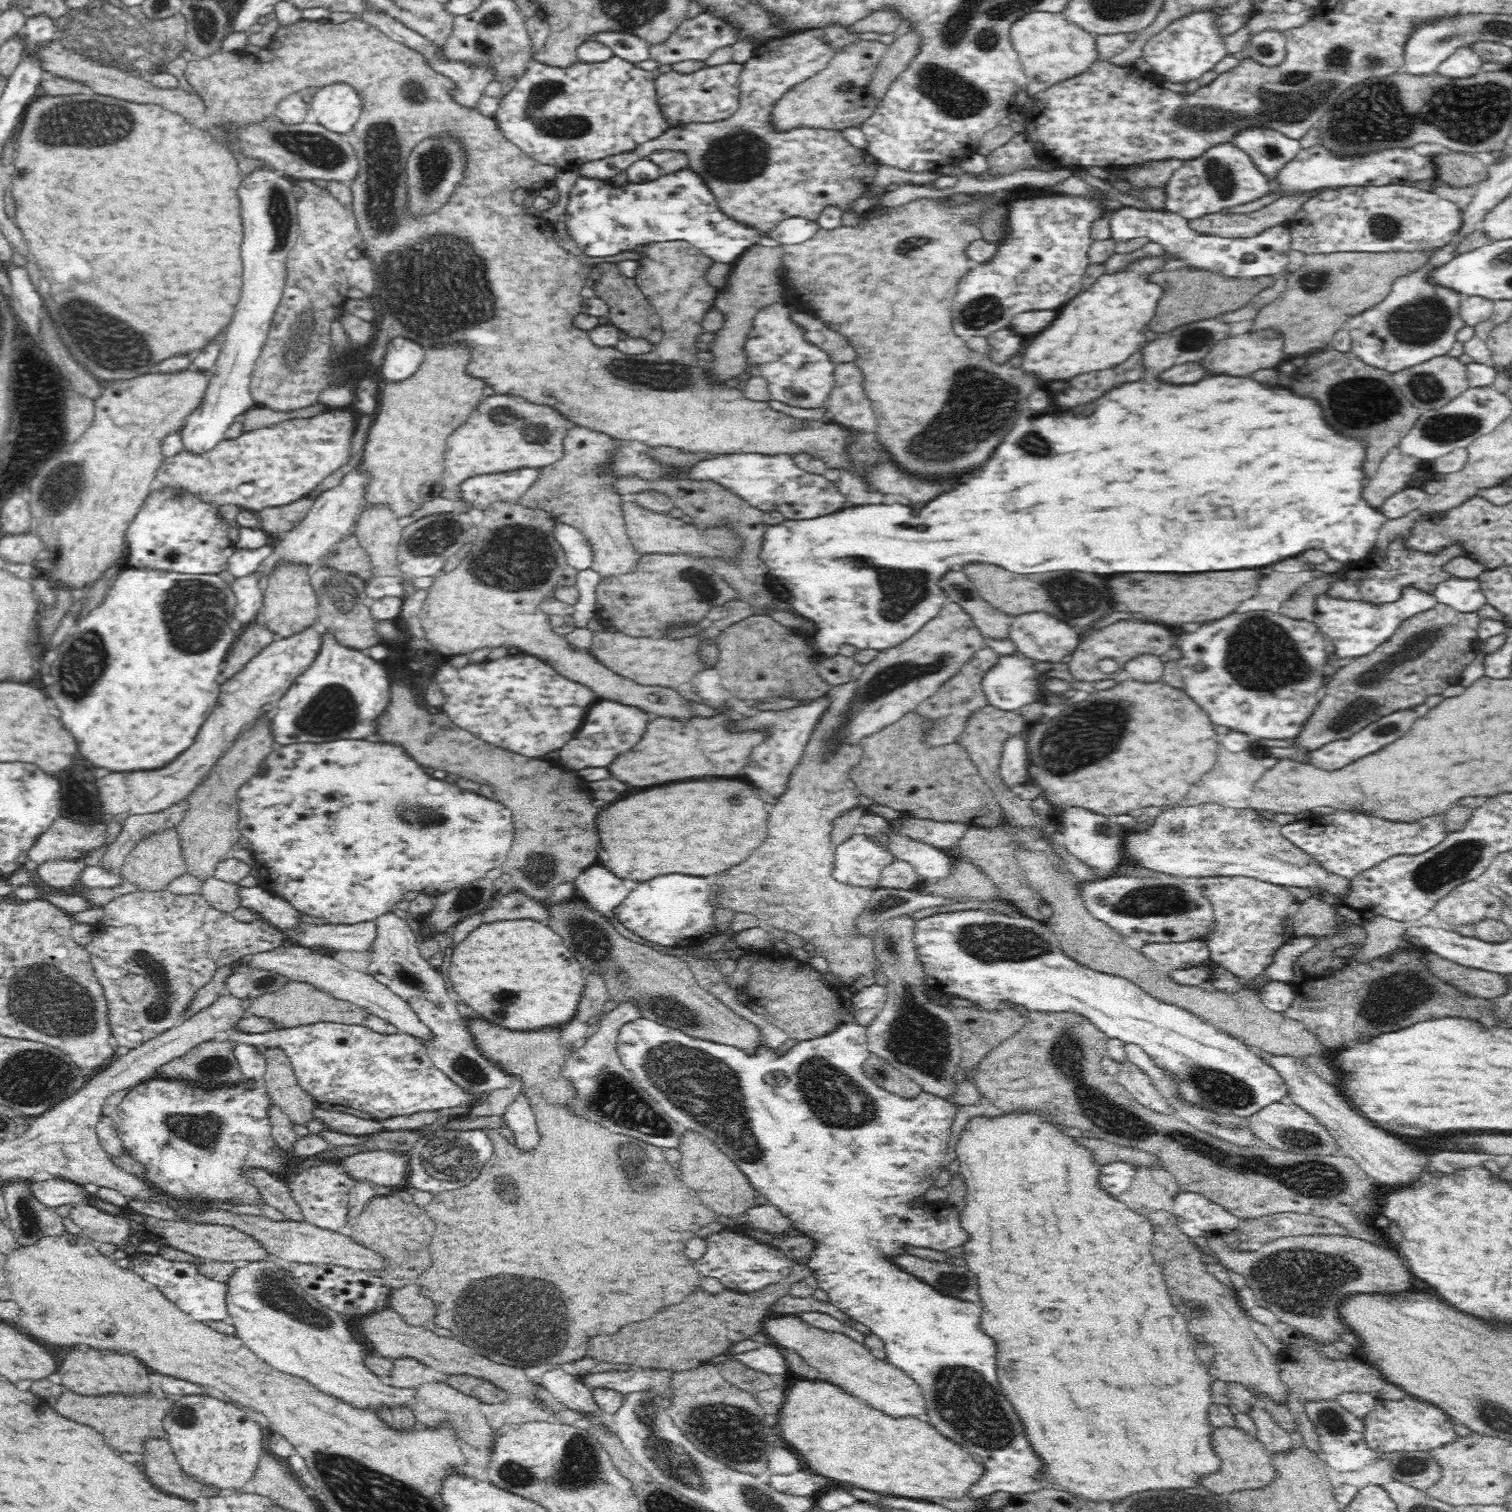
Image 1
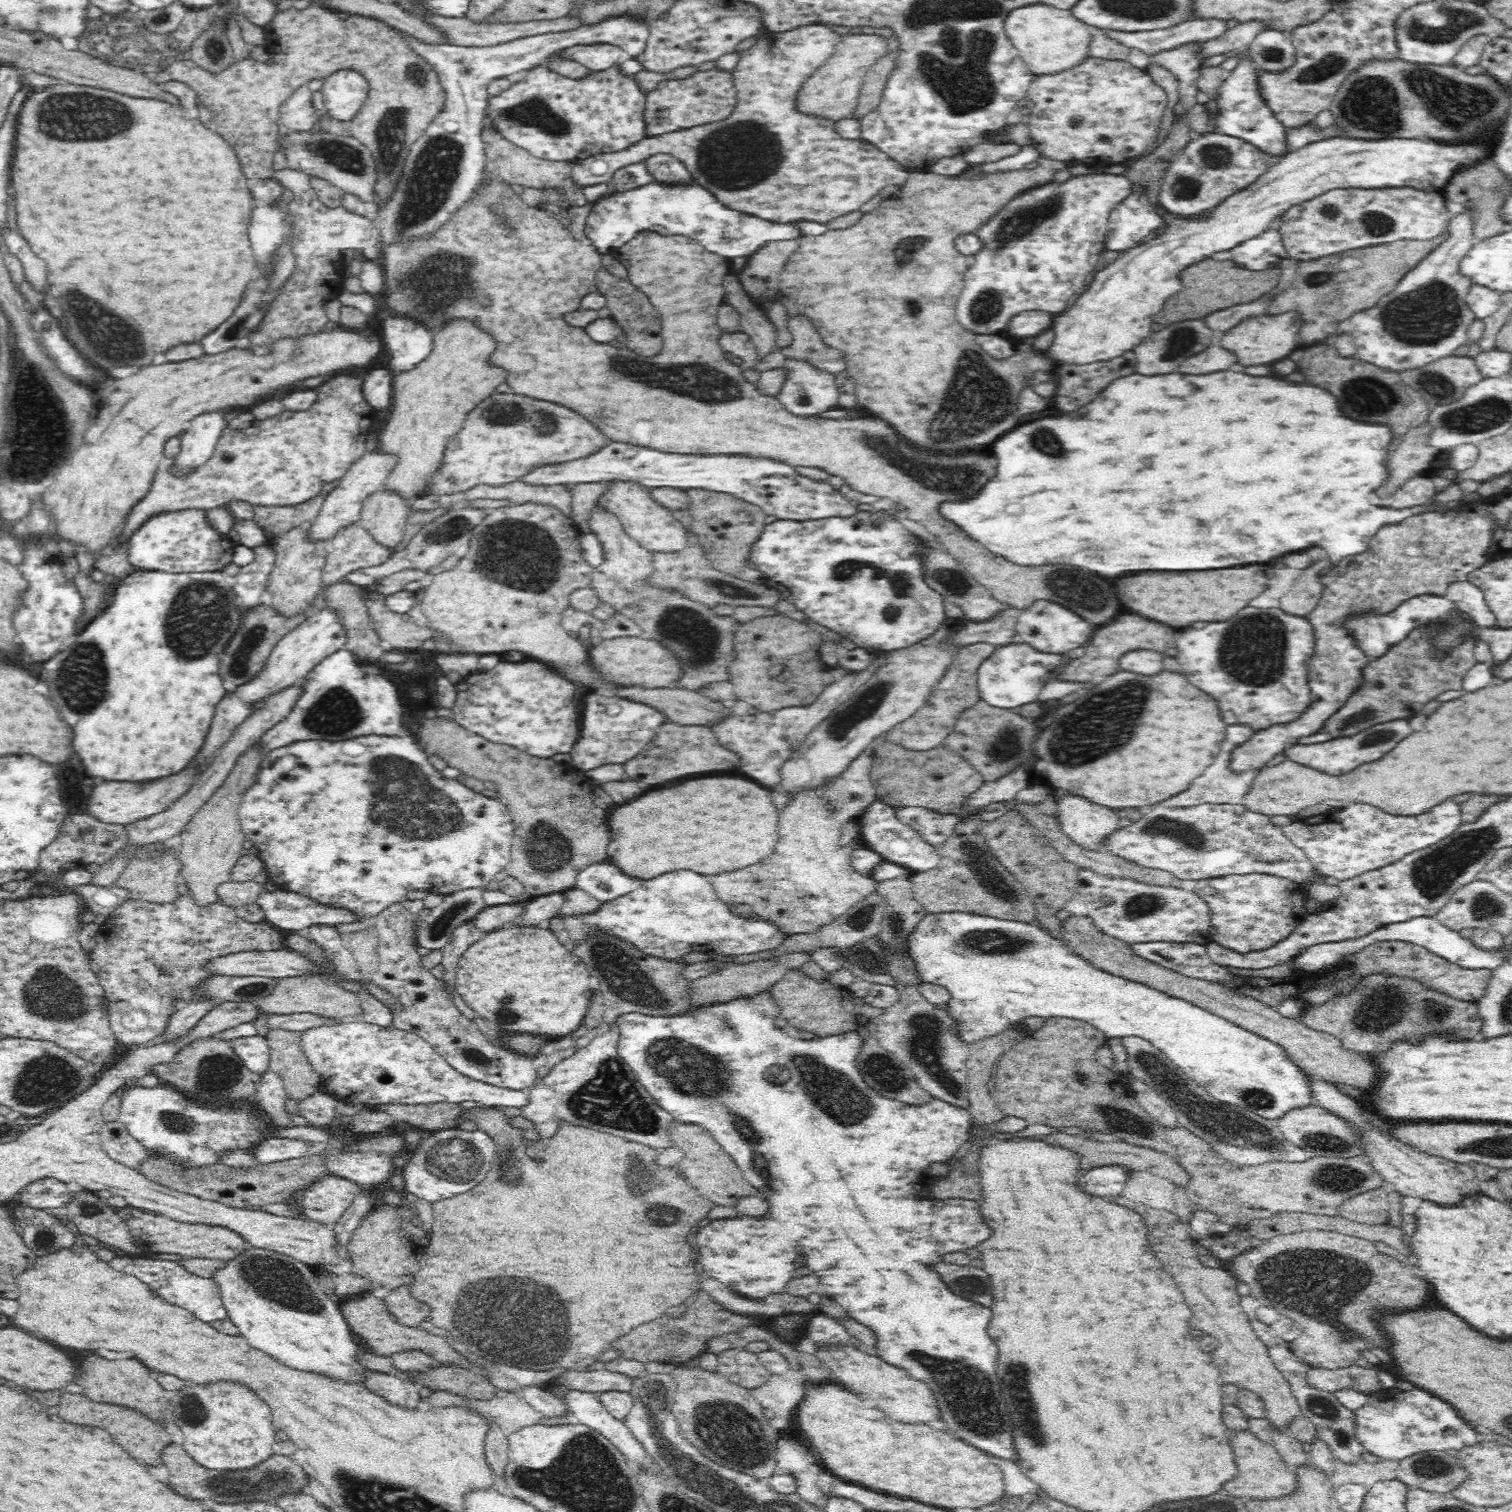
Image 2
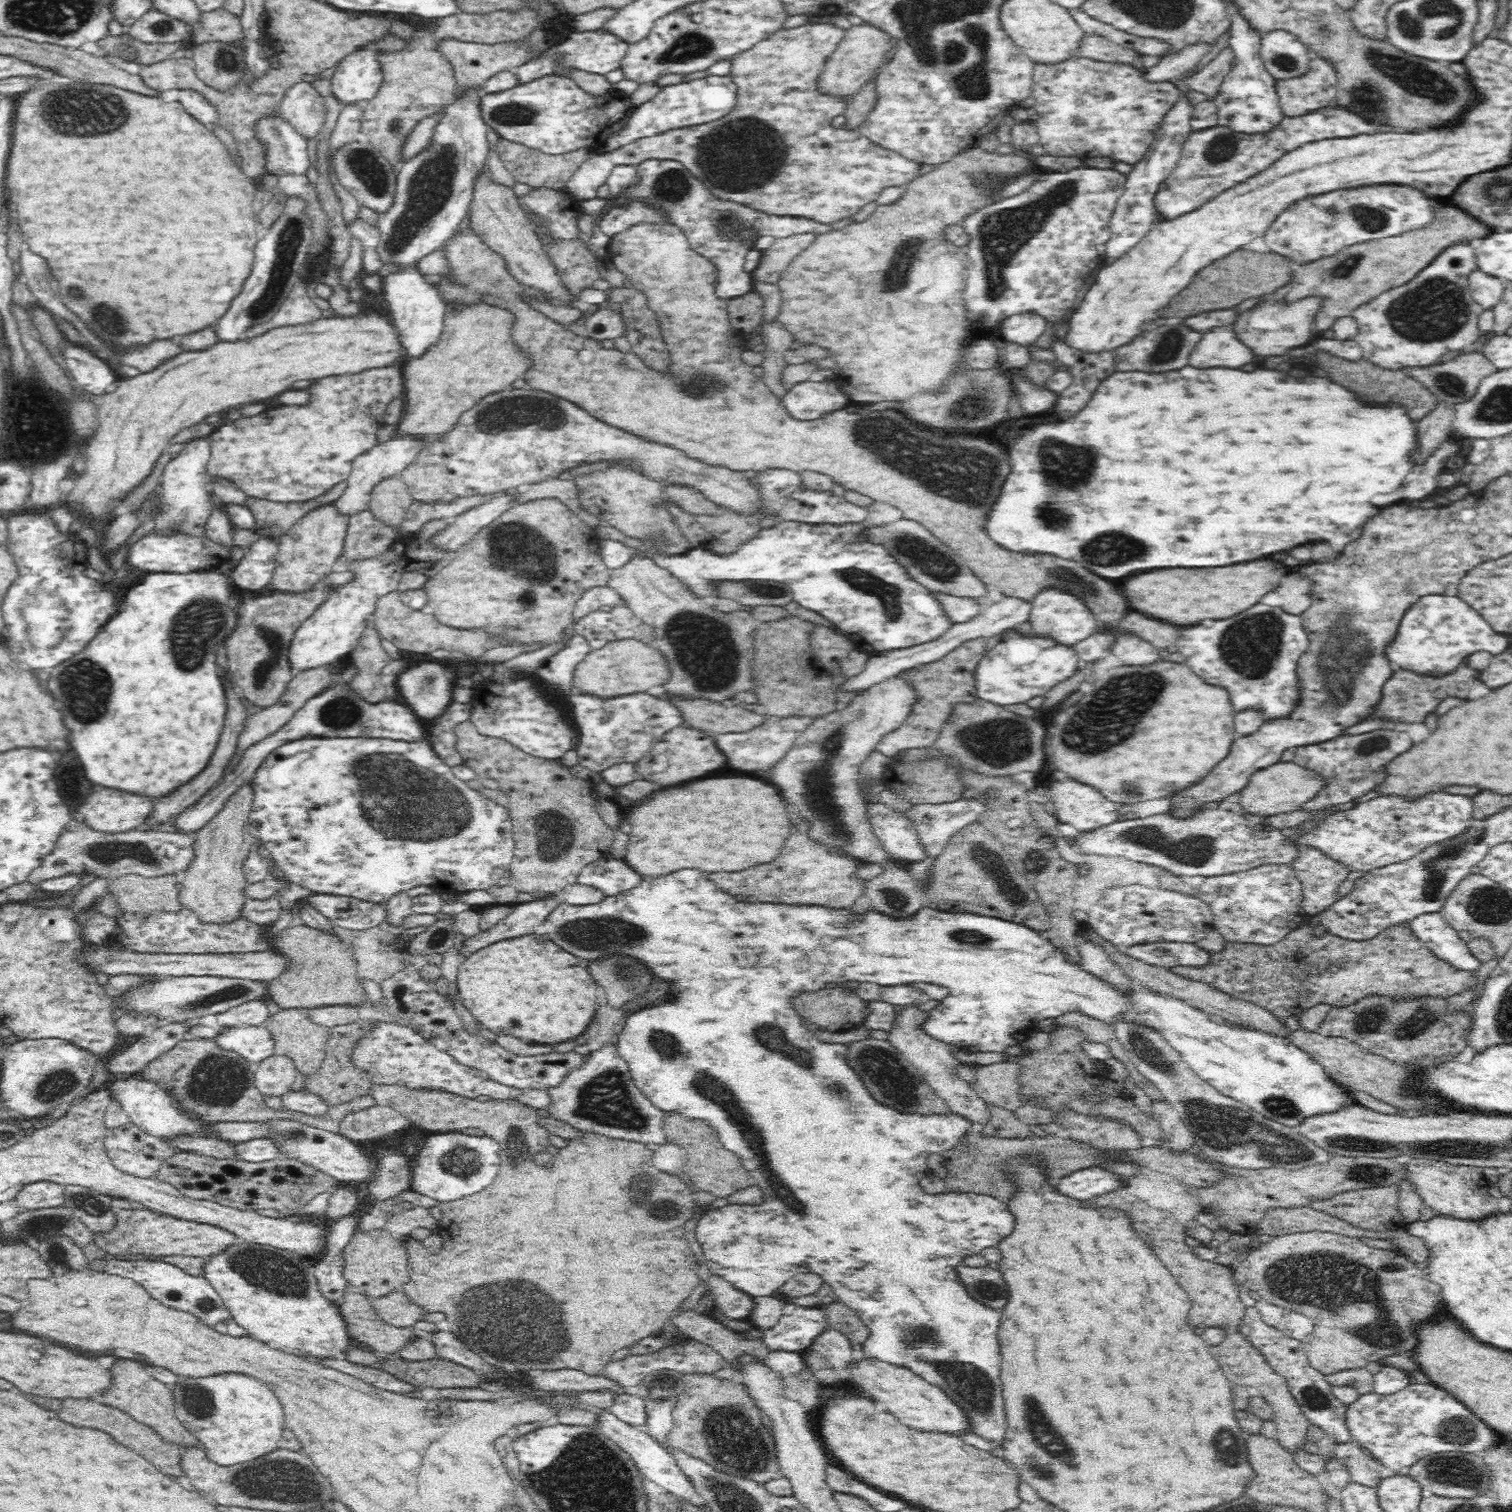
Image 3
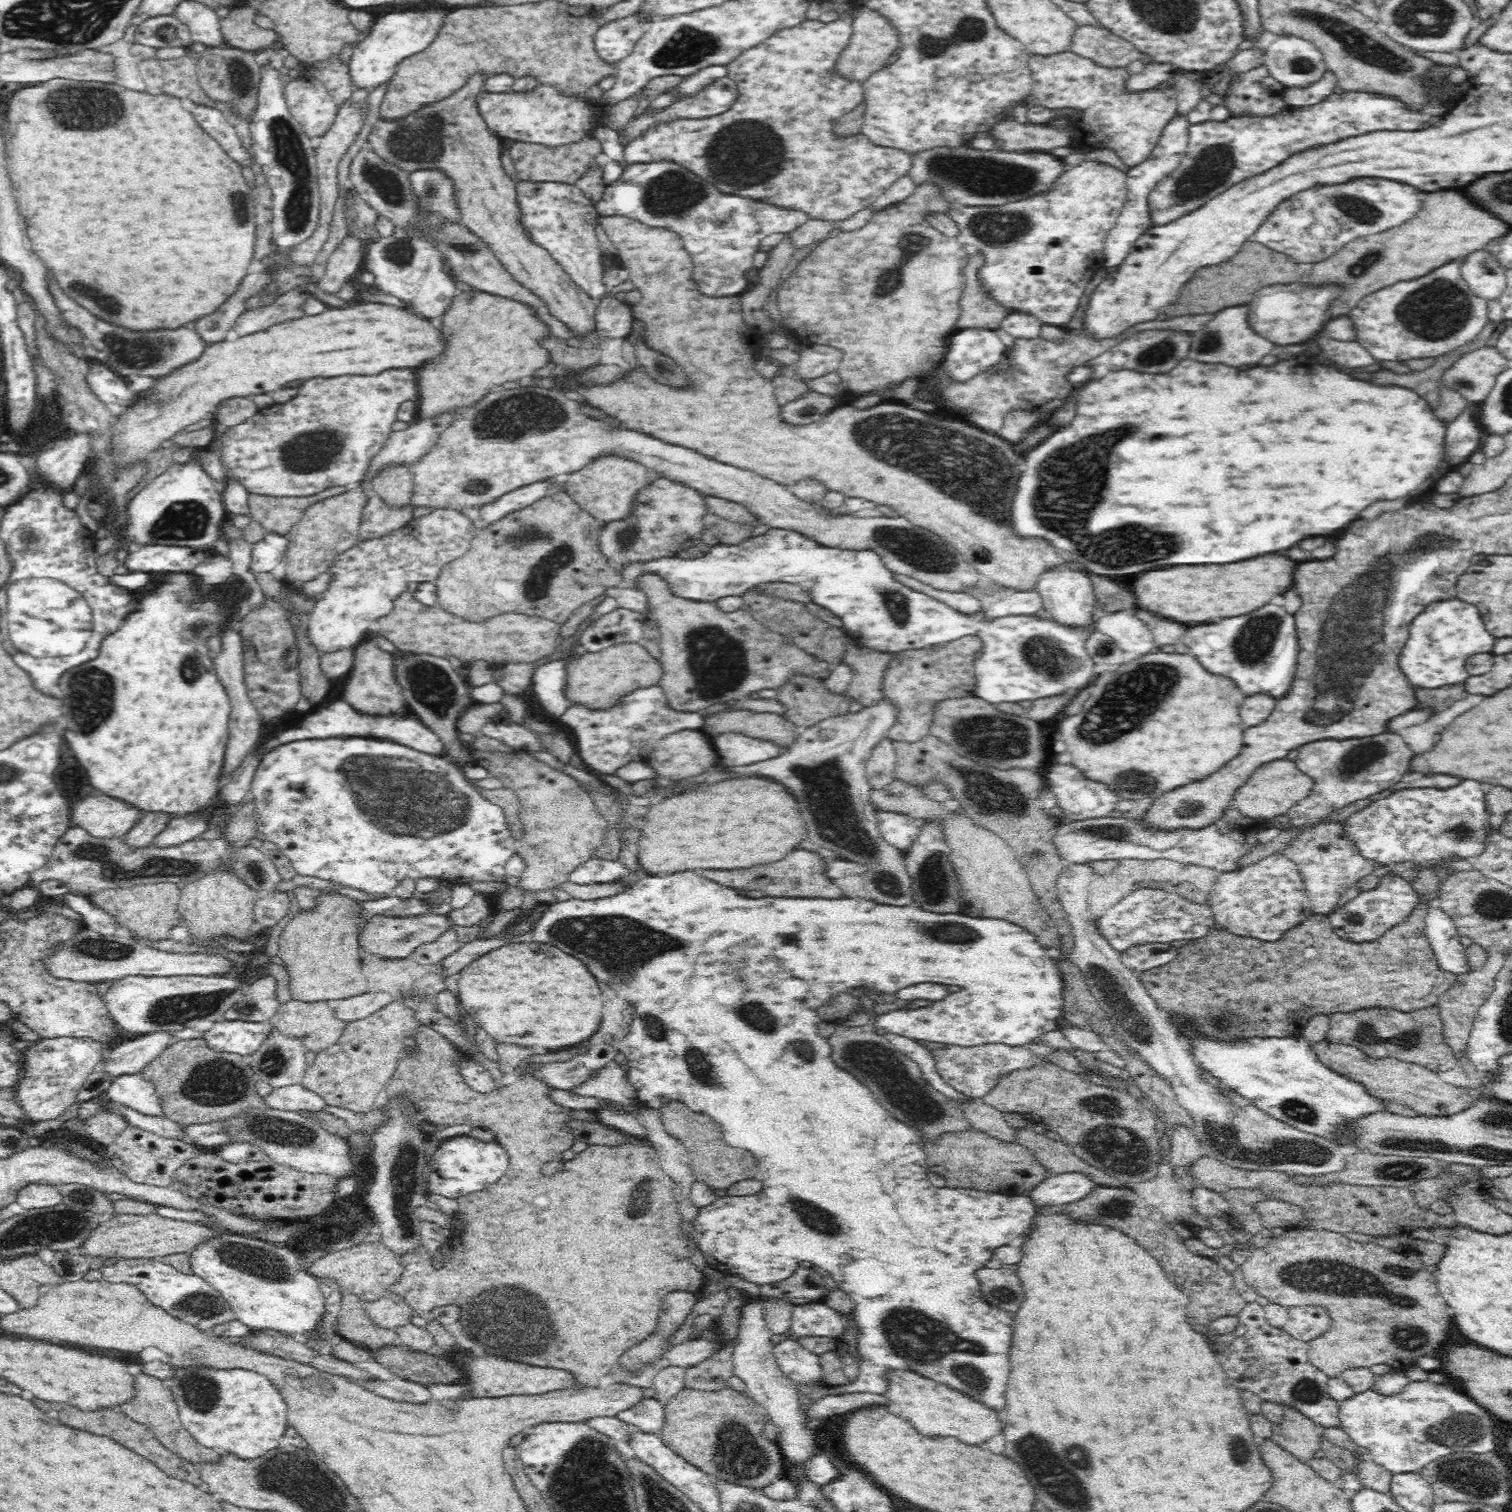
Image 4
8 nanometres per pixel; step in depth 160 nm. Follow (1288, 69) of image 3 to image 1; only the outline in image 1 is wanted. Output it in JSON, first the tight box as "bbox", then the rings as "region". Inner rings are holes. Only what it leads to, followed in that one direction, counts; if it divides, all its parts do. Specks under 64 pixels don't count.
{"bbox":[1245,30,1285,66],"region":[[[1263,30],[1252,34],[1245,48],[1248,58],[1266,66],[1278,65],[1285,57],[1285,34],[1277,30]]]}

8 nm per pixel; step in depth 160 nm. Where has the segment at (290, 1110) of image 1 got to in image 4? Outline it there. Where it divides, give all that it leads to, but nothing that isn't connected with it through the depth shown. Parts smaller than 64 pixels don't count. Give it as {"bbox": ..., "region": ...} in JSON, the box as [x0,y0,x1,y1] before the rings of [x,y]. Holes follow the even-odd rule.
{"bbox":[268,1000,346,1054],"region":[[[290,1000],[286,1004],[281,1004],[276,1014],[268,1022],[278,1034],[301,1042],[305,1052],[318,1054],[336,1044],[346,1024],[346,1022],[336,1020],[333,1017],[332,1009],[328,1007],[328,1003],[326,1001],[306,1003]]]}

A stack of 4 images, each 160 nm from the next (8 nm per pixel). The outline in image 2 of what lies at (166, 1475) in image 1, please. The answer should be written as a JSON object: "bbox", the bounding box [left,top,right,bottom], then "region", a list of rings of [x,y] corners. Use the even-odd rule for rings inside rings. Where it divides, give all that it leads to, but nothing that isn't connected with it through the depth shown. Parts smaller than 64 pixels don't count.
{"bbox":[161,1442,306,1503],"region":[[[173,1442],[164,1445],[161,1450],[161,1462],[168,1469],[168,1484],[182,1490],[186,1497],[204,1501],[207,1498],[216,1503],[253,1501],[260,1500],[275,1502],[275,1498],[286,1491],[306,1490],[304,1482],[306,1470],[302,1470],[300,1465],[288,1456],[273,1454],[264,1462],[254,1466],[250,1470],[236,1470],[236,1472],[218,1472],[216,1470],[203,1469],[195,1464],[187,1452]]]}

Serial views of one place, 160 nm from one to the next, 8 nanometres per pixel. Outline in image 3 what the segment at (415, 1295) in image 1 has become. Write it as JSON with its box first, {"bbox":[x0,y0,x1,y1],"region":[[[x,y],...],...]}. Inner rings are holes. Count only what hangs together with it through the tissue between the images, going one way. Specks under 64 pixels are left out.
{"bbox":[371,1289,426,1328],"region":[[[402,1289],[373,1296],[371,1304],[384,1322],[398,1328],[413,1327],[426,1314],[424,1307],[412,1302]]]}

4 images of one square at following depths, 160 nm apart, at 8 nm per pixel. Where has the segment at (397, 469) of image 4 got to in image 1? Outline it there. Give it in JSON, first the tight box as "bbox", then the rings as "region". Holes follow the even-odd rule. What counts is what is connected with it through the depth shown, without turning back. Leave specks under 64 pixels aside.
{"bbox":[352,505,405,577],"region":[[[384,505],[366,507],[359,514],[352,533],[368,555],[371,577],[405,577],[397,561],[403,524]]]}

